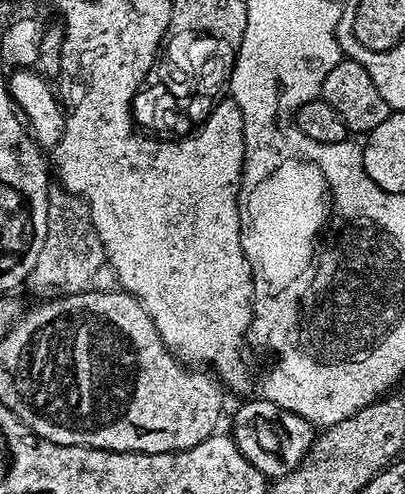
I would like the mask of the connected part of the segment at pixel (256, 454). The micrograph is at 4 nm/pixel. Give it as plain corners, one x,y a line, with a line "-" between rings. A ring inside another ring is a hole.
248,400
232,416
232,441
242,455
269,478
289,476
303,463
314,443
314,425
306,418
278,406
273,400

